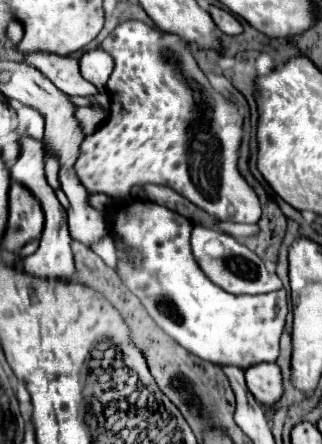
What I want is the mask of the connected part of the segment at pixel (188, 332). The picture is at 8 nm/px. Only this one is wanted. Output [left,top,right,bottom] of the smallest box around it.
[112,198,286,406]

